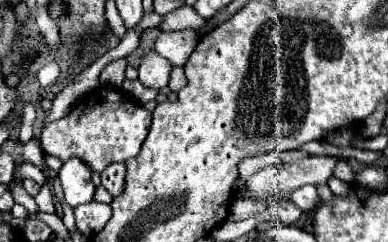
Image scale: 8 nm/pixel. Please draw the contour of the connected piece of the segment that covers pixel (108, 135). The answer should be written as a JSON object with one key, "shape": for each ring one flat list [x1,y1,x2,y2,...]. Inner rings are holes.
{"shape":[[99,89,85,97,75,111,49,123,41,133,41,149,47,155,59,157,63,163,71,157,81,159,91,167,93,173,101,173,111,163,123,163,139,155,139,147,151,129,151,113,133,103,123,91]]}

